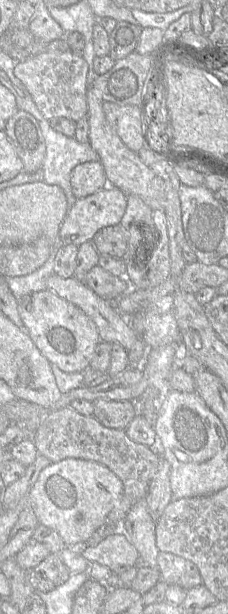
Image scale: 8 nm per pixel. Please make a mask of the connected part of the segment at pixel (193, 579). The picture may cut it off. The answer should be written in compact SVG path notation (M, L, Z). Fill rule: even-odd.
M159 551L157 568L161 576L160 581L169 585L178 585L185 590L202 585L198 567L180 556Z

